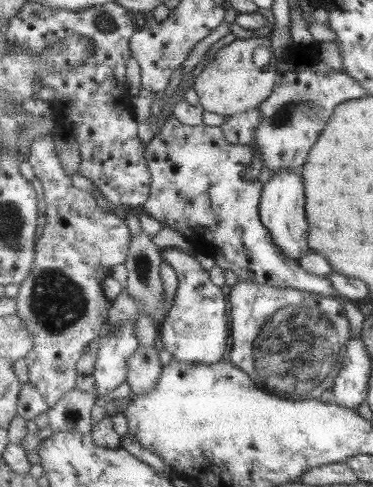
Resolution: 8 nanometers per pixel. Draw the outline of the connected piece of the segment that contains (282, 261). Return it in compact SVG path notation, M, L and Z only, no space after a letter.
M171 115L163 127L145 145L146 162L152 176L151 194L141 211L151 215L161 225L167 225L184 235L198 253L209 255L216 265L229 269L242 281L299 289L304 292L332 295L338 294L327 276L318 276L306 271L300 263L286 255L274 241L270 230L261 218L262 183L248 179L246 171L252 167L252 147L230 144L221 126L184 125Z

